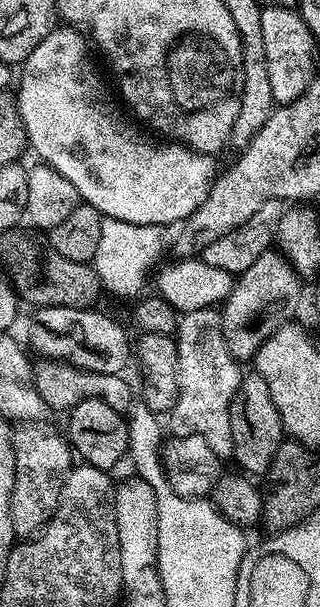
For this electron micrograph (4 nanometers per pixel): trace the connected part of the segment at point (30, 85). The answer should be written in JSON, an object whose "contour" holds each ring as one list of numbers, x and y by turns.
{"contour":[[71,25,56,26,21,64,23,76,17,79,17,102,30,150,35,150,42,162,61,173,65,181,73,181,73,189,77,189,80,200,96,207,100,215,108,219,162,228,166,228,167,223,183,223,206,201,211,184,217,178,216,156,202,155,174,141,154,143,139,135,138,129,130,123,132,120,122,119,103,96,103,83,94,65,87,60,88,40,85,35,83,40,82,34,82,30]]}

